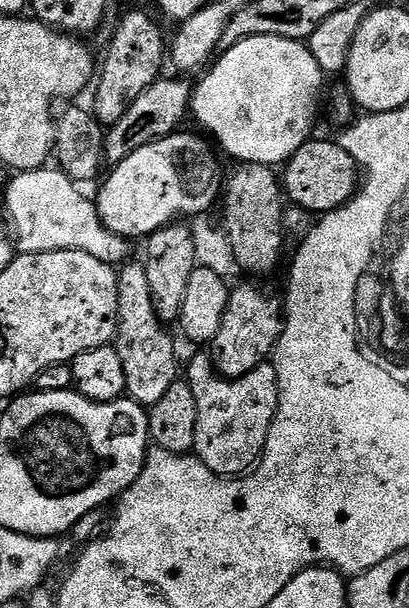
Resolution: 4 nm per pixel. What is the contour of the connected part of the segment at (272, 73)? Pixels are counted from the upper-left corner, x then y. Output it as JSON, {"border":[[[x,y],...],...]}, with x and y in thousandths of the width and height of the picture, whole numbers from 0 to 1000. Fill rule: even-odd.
{"border":[[[611,61],[545,86],[506,117],[509,125],[477,138],[465,189],[511,215],[506,220],[533,242],[538,234],[540,250],[570,255],[587,268],[685,271],[765,227],[773,161],[797,125],[768,100],[751,69],[699,61]]]}

